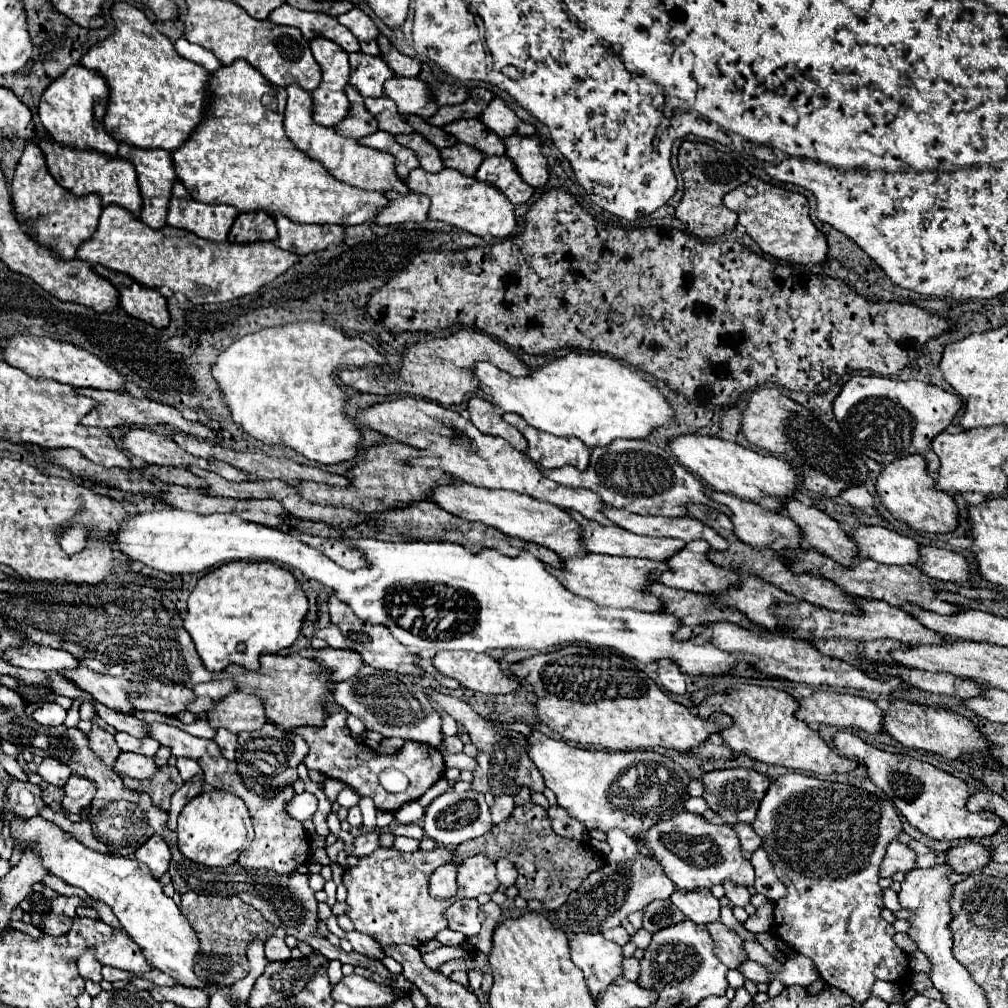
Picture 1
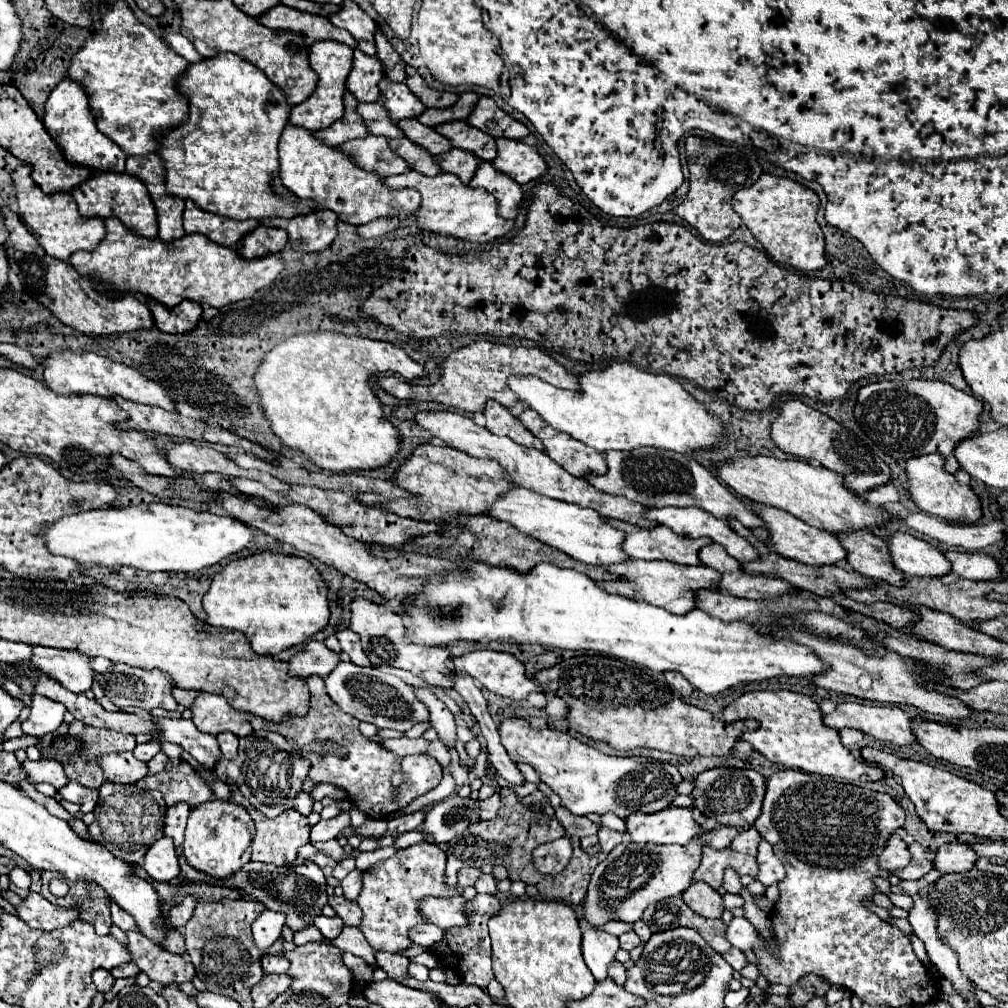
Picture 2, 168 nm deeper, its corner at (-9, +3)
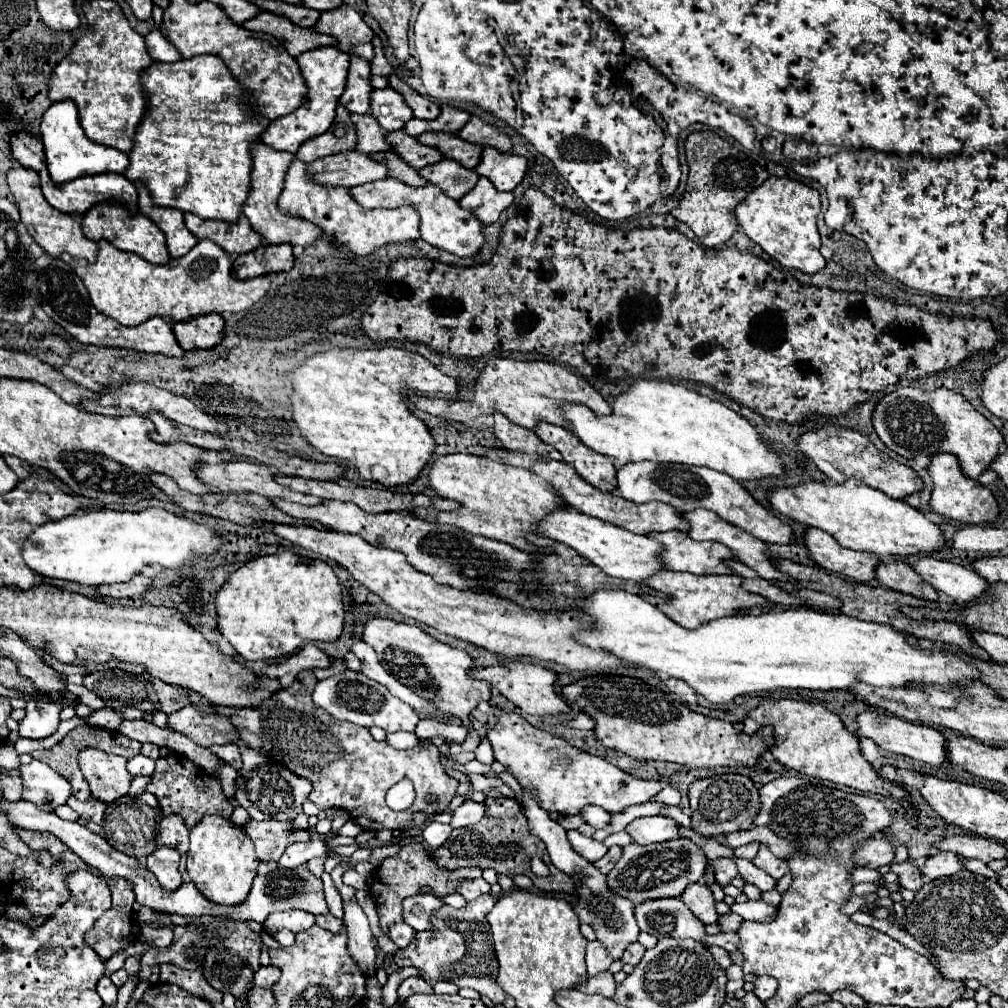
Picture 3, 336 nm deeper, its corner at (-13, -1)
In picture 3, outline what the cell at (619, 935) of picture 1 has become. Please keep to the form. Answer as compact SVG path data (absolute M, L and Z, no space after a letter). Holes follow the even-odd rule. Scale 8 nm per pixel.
M636 941L636 943L632 943L632 945L626 947L626 951L624 951L624 955L622 955L622 961L624 961L624 963L630 963L630 965L636 965L636 963L642 959L644 951L646 951L646 949Z

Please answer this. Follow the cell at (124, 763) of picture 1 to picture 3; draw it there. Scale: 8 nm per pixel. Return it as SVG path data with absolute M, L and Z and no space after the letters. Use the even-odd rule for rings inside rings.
M84 749L78 755L80 769L90 783L92 797L112 803L130 791L134 775L126 769L124 757L104 753L100 749Z

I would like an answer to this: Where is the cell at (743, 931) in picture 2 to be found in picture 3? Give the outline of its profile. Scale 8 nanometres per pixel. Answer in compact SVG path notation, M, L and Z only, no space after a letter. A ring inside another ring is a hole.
M736 931L732 933L718 933L718 935L706 935L706 945L718 945L726 951L736 951L740 947L740 935Z

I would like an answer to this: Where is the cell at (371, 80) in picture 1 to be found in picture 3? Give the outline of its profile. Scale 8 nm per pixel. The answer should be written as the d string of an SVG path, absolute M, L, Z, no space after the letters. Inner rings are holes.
M350 57L350 71L346 91L340 97L340 103L350 109L350 113L368 113L370 109L370 63L364 57Z

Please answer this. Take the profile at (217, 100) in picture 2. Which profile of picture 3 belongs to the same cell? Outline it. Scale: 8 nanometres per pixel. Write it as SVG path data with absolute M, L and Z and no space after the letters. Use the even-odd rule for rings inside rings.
M198 55L176 63L154 63L142 73L142 85L148 97L148 111L134 135L134 147L128 155L130 167L124 177L148 185L156 205L190 211L200 219L236 223L250 193L252 145L262 143L262 133L270 125L270 119L258 113L250 101L250 91L236 81L226 63L216 55Z

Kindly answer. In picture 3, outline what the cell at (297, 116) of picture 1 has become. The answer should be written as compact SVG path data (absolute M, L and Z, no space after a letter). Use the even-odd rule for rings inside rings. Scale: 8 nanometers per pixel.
M296 157L286 171L284 189L280 193L278 205L288 215L304 217L320 225L328 239L334 239L338 245L344 245L348 251L356 255L368 255L386 243L412 241L420 237L420 229L418 229L420 215L414 205L404 205L398 209L364 209L350 195L350 189L326 187L326 185L316 183L308 171L308 165Z

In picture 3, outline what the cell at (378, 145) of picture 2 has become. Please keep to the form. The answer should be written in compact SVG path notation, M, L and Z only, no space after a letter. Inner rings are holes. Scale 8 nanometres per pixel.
M344 151L316 159L308 165L314 181L322 185L356 187L388 177L388 167L360 151Z

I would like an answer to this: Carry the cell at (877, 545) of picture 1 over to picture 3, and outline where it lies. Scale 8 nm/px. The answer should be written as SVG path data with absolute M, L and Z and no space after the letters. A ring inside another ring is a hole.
M920 555L912 563L912 569L936 591L952 597L958 605L984 597L988 589L988 581L982 579L976 571L930 555Z

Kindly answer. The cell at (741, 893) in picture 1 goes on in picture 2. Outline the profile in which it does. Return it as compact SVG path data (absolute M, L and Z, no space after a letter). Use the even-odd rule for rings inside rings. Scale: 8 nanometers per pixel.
M726 869L726 871L724 871L724 889L726 889L728 893L738 893L740 887L742 887L740 875L738 875L734 869Z

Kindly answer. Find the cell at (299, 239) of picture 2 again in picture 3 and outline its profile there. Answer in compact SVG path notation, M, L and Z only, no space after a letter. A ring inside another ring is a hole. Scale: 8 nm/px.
M264 143L254 147L254 165L252 165L252 191L248 195L248 201L244 203L244 215L252 223L256 231L266 239L266 243L290 243L290 245L300 245L300 247L310 247L320 235L322 229L314 225L312 221L306 221L302 217L286 215L278 209L278 195L284 187L284 173L294 159L292 153L288 151L276 151Z

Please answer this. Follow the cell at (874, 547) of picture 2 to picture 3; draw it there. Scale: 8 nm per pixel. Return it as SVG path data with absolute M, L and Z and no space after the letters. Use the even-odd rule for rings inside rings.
M882 561L882 565L876 567L876 581L882 587L900 591L900 593L908 593L920 599L928 599L928 601L936 601L938 593L932 585L924 583L910 565L902 563L902 561Z

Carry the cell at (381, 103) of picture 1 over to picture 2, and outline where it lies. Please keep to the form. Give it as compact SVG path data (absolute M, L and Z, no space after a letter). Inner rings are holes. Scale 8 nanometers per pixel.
M380 101L376 103L360 103L356 107L360 111L362 121L368 125L368 133L370 135L378 135L378 137L404 137L404 133L396 127L396 123L390 121L388 111L384 109L384 105Z

